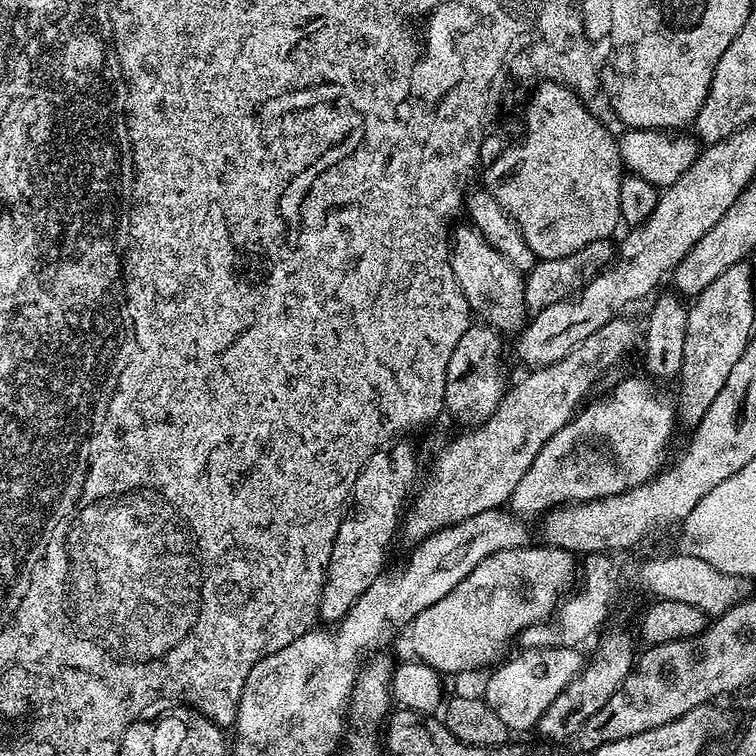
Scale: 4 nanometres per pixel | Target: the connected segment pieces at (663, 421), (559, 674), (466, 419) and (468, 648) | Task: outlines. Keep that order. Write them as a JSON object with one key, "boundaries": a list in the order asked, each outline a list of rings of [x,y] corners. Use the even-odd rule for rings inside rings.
{"boundaries":[[[[632,376],[629,380],[622,381],[609,396],[594,401],[592,405],[589,403],[581,407],[570,423],[562,426],[558,434],[550,437],[542,446],[542,450],[538,450],[538,458],[534,458],[530,470],[522,474],[522,482],[518,482],[514,490],[510,508],[517,517],[525,518],[524,516],[532,516],[535,512],[544,514],[557,506],[601,500],[607,496],[629,492],[630,489],[645,484],[661,471],[660,463],[668,452],[672,431],[678,428],[676,405],[671,395],[659,392],[655,383],[644,380]]],[[[559,646],[521,651],[521,656],[516,656],[513,660],[505,659],[487,673],[489,676],[484,684],[482,699],[488,703],[490,710],[494,710],[494,714],[498,714],[498,718],[502,718],[502,722],[506,722],[506,726],[513,733],[524,732],[527,728],[535,729],[550,702],[554,702],[554,698],[562,694],[565,686],[584,667],[585,657],[580,657],[578,653],[576,648]]],[[[473,323],[462,334],[454,354],[450,354],[450,366],[446,366],[446,386],[444,387],[444,406],[453,412],[464,426],[483,424],[494,414],[506,391],[504,376],[500,373],[500,351],[504,348],[505,337],[487,323]]],[[[564,546],[528,547],[507,548],[495,552],[480,563],[466,579],[458,582],[458,586],[454,586],[454,590],[450,590],[446,598],[434,602],[434,606],[416,615],[410,631],[412,648],[416,651],[415,659],[419,663],[429,664],[441,674],[464,672],[467,668],[487,669],[505,655],[504,643],[507,640],[515,641],[521,632],[535,624],[545,623],[555,613],[562,597],[577,583],[577,557]]]]}

